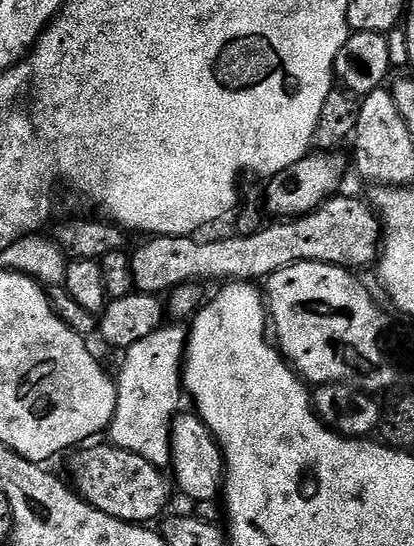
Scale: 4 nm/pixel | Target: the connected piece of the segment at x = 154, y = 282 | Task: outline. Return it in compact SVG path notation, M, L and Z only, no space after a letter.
M335 195L318 209L304 214L302 217L282 219L277 223L263 224L262 228L250 237L231 235L223 241L197 241L197 236L188 237L156 237L146 239L138 250L130 253L130 266L134 287L140 293L155 295L169 294L177 285L190 282L207 283L206 281L249 281L258 283L271 277L284 267L292 267L301 261L319 261L329 265L338 265L341 269L362 271L365 265L373 266L380 256L382 248L382 222L369 200L361 201L358 197L342 197Z

